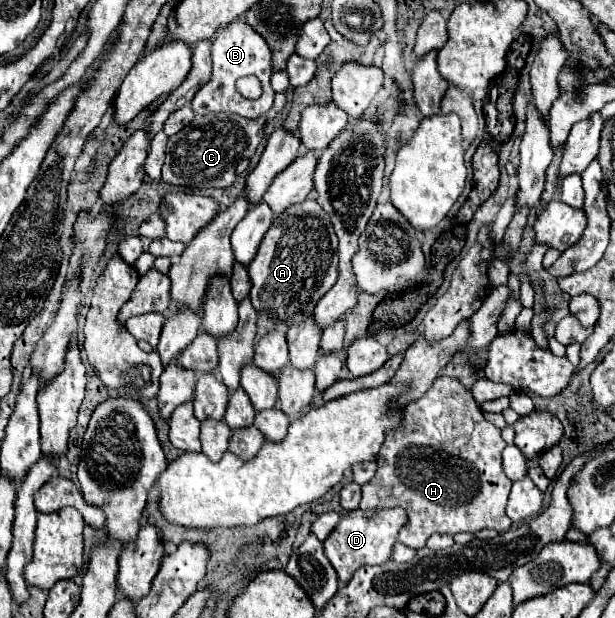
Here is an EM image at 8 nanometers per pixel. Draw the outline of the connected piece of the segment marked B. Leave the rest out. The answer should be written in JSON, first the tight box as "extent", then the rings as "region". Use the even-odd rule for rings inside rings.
{"extent":[191,16,275,120],"region":[[[245,16],[231,22],[231,26],[223,26],[223,30],[219,30],[219,34],[215,34],[211,58],[213,58],[211,80],[199,88],[199,92],[195,94],[195,98],[191,102],[191,108],[195,114],[205,116],[211,112],[231,112],[231,114],[239,114],[243,118],[255,120],[271,110],[273,98],[275,98],[275,92],[269,84],[269,78],[273,74],[271,50],[269,50],[267,42],[263,38],[259,38],[259,34],[255,34],[255,30],[251,30],[251,26],[247,26]],[[241,76],[257,76],[261,80],[263,94],[257,100],[247,100],[239,94],[239,90],[235,88],[235,82]]]}

